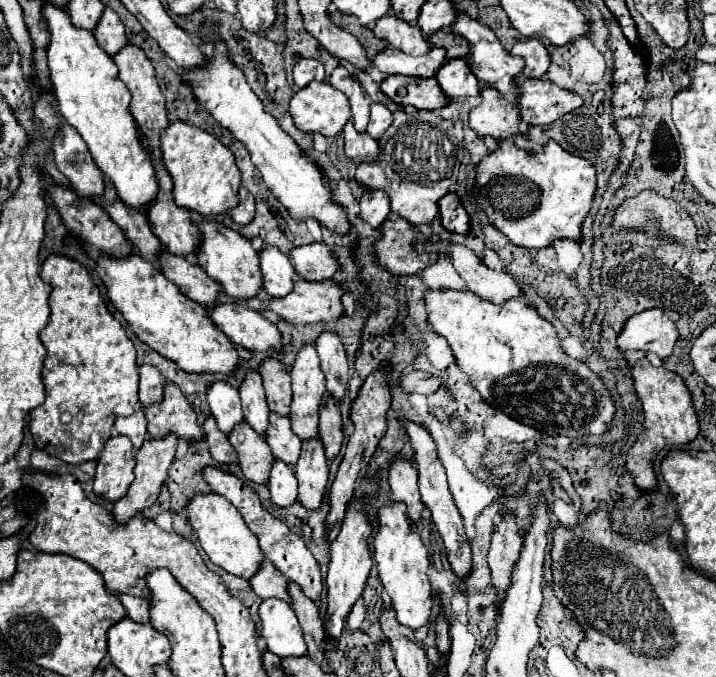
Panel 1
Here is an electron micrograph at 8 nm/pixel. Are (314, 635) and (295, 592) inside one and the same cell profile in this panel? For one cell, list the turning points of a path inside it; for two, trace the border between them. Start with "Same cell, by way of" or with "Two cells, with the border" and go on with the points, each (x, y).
Same cell, by way of (309, 612)

